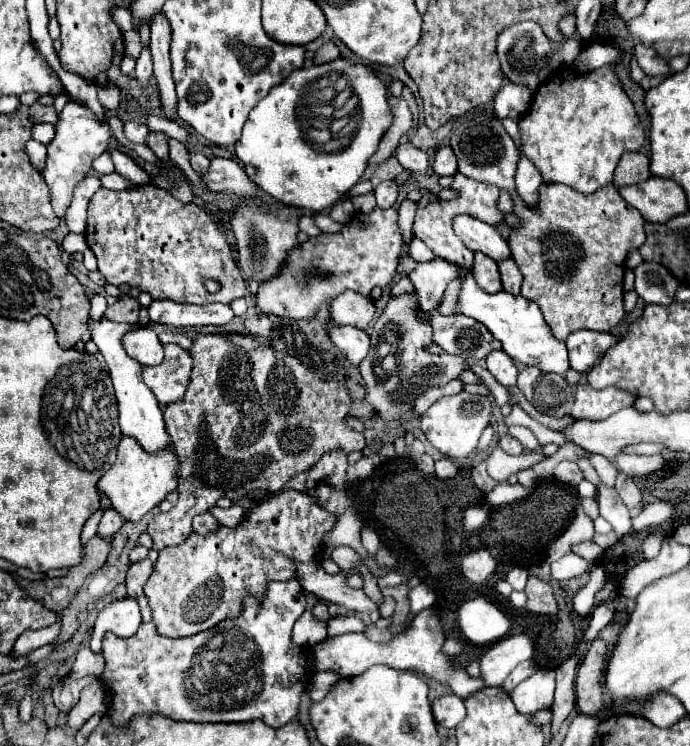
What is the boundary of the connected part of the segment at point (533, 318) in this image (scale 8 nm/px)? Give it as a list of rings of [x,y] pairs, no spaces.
[[[465,270],[461,276],[461,290],[457,298],[457,314],[471,316],[477,322],[485,324],[485,328],[503,344],[503,350],[521,364],[537,366],[543,372],[555,372],[559,376],[565,376],[569,370],[569,360],[565,352],[565,344],[553,338],[549,332],[549,326],[545,324],[541,310],[531,300],[525,300],[523,296],[509,296],[509,292],[497,292],[489,294],[485,292],[473,278],[471,270]]]

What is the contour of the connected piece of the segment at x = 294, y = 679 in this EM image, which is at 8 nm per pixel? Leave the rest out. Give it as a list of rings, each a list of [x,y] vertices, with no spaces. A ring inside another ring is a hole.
[[[291,578],[291,580],[283,580],[283,582],[269,582],[269,588],[265,590],[265,598],[263,600],[245,600],[243,602],[243,612],[235,618],[227,618],[223,620],[221,624],[217,624],[215,628],[211,630],[205,630],[197,636],[189,636],[189,638],[165,638],[165,636],[157,636],[153,624],[141,624],[137,634],[131,636],[131,638],[117,638],[113,634],[105,634],[105,640],[103,640],[103,654],[105,654],[105,672],[101,676],[103,684],[107,686],[109,694],[111,694],[111,708],[109,708],[109,716],[113,718],[115,724],[119,726],[125,726],[133,714],[151,714],[151,712],[159,712],[159,714],[165,714],[169,716],[171,720],[187,720],[187,722],[249,722],[249,720],[263,720],[267,726],[271,728],[281,728],[283,724],[291,722],[295,716],[297,716],[297,710],[299,710],[299,698],[301,694],[305,692],[307,688],[307,682],[309,682],[309,670],[305,668],[305,652],[303,648],[295,646],[293,640],[291,640],[291,628],[295,624],[295,620],[305,612],[305,594],[303,594],[303,588],[299,584],[297,578]],[[221,636],[223,638],[223,644],[211,644],[213,638]]]

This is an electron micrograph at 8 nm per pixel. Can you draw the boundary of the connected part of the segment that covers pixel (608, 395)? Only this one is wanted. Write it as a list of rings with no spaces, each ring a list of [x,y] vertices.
[[[579,384],[571,416],[575,420],[605,420],[621,408],[633,406],[635,400],[637,396],[623,390],[621,386],[607,386],[603,390],[595,390],[589,388],[589,384]]]

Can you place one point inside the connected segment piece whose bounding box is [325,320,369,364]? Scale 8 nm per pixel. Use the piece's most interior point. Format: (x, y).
(354, 342)

